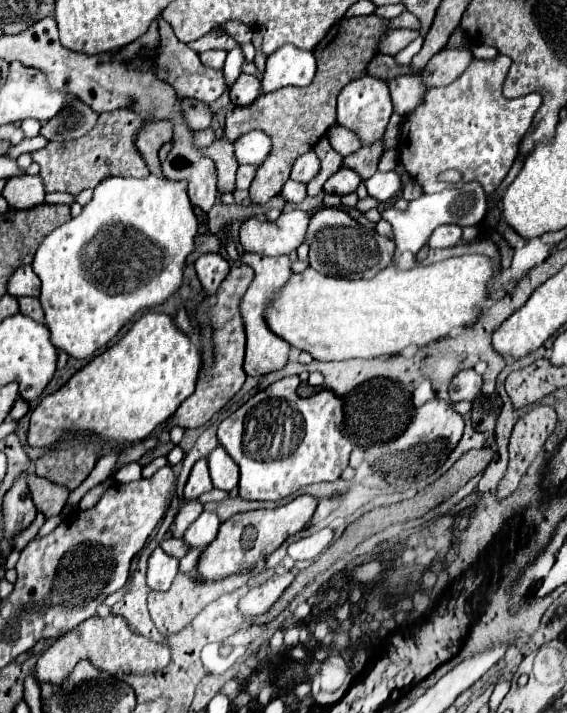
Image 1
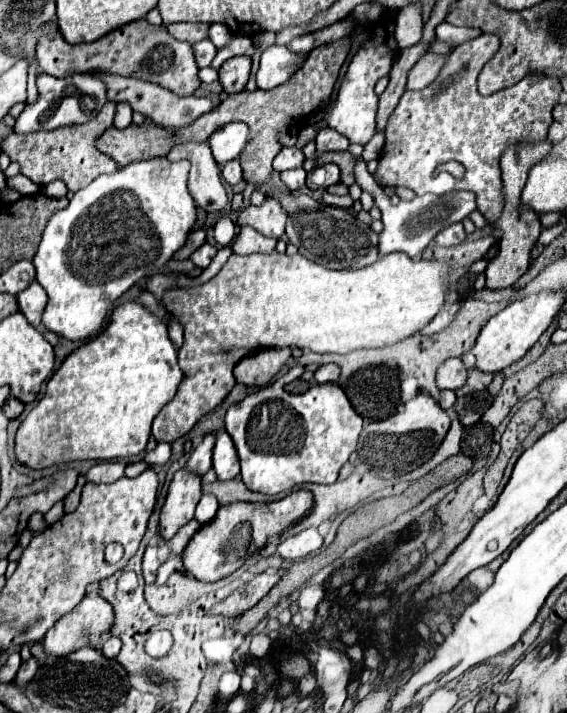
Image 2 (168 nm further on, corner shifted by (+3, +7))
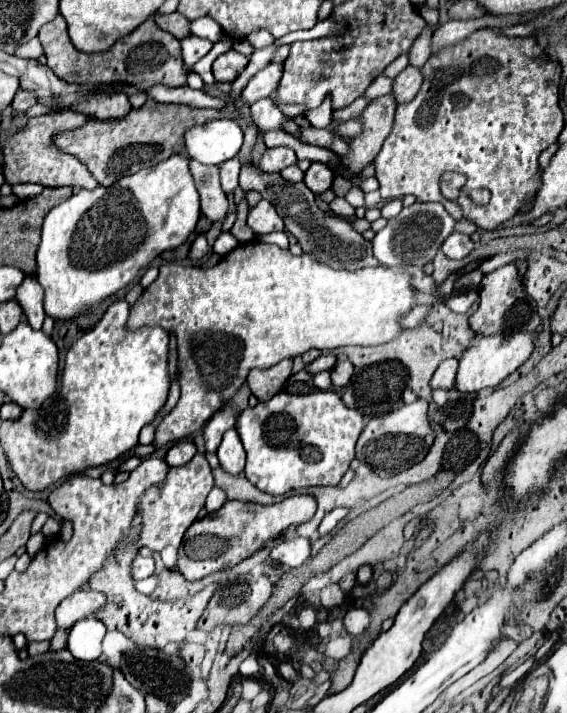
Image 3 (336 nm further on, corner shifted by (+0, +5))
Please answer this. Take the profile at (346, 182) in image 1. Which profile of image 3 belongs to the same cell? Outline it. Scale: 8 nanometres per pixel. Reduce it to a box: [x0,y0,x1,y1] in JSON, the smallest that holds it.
[304,162,334,194]

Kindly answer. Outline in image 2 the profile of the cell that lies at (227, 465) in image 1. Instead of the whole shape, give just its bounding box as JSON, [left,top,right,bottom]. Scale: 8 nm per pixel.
[213,430,239,480]

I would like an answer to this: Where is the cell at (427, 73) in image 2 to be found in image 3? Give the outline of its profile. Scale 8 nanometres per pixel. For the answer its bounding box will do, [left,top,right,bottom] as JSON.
[392,66,422,102]

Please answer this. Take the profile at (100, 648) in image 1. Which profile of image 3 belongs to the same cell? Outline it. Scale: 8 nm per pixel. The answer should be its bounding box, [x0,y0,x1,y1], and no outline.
[56,590,106,630]

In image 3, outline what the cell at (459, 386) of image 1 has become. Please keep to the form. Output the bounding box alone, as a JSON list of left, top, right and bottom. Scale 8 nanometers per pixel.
[430,358,458,390]

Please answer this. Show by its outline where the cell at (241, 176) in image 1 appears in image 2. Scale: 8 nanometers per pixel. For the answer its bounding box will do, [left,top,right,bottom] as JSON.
[221,160,243,186]

